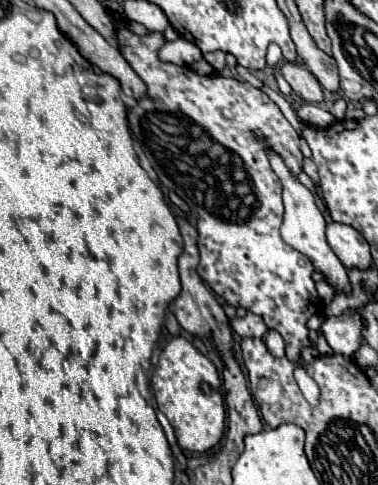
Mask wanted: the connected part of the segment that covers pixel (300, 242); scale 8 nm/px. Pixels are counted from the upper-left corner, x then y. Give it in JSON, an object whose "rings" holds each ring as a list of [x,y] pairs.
{"rings":[[[268,149],[268,159],[270,159],[270,165],[276,171],[276,175],[280,177],[280,183],[284,187],[284,209],[286,209],[286,213],[284,213],[284,223],[282,223],[282,239],[288,245],[292,245],[294,249],[298,249],[300,253],[308,255],[312,259],[314,267],[328,277],[330,285],[334,285],[338,289],[338,293],[346,293],[346,289],[342,289],[342,285],[350,283],[348,275],[346,275],[346,267],[338,261],[338,257],[334,255],[334,251],[330,249],[328,241],[326,241],[326,233],[324,233],[326,221],[324,221],[322,211],[316,205],[314,193],[298,181],[298,177],[286,167],[284,159],[278,153],[274,153],[272,149]]]}

